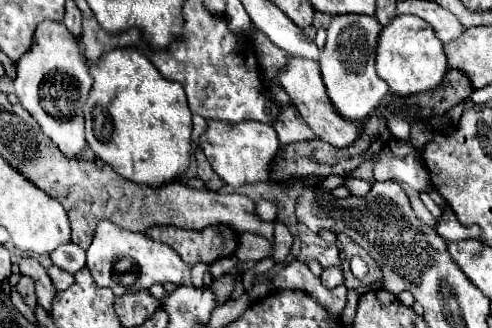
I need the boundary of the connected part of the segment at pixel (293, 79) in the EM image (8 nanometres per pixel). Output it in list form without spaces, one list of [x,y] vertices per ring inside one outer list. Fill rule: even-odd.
[[[290,57],[286,69],[280,73],[278,77],[280,85],[286,89],[286,93],[290,95],[292,103],[296,105],[298,113],[302,115],[302,119],[310,125],[310,129],[326,143],[334,145],[336,149],[342,149],[344,145],[352,145],[352,141],[356,141],[356,137],[360,137],[360,121],[344,121],[336,109],[332,109],[332,101],[328,101],[328,93],[324,89],[324,81],[320,77],[320,67],[316,65],[316,61],[308,61],[308,59],[300,59],[300,57]]]

